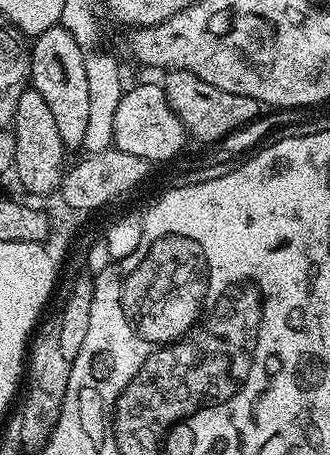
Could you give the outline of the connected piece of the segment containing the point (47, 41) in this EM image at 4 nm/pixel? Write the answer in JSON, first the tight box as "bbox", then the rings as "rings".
{"bbox":[31,26,90,148],"rings":[[[62,26],[51,27],[35,36],[32,48],[31,86],[50,105],[50,113],[61,135],[65,148],[83,148],[86,125],[90,125],[90,85],[86,81],[86,51]]]}

